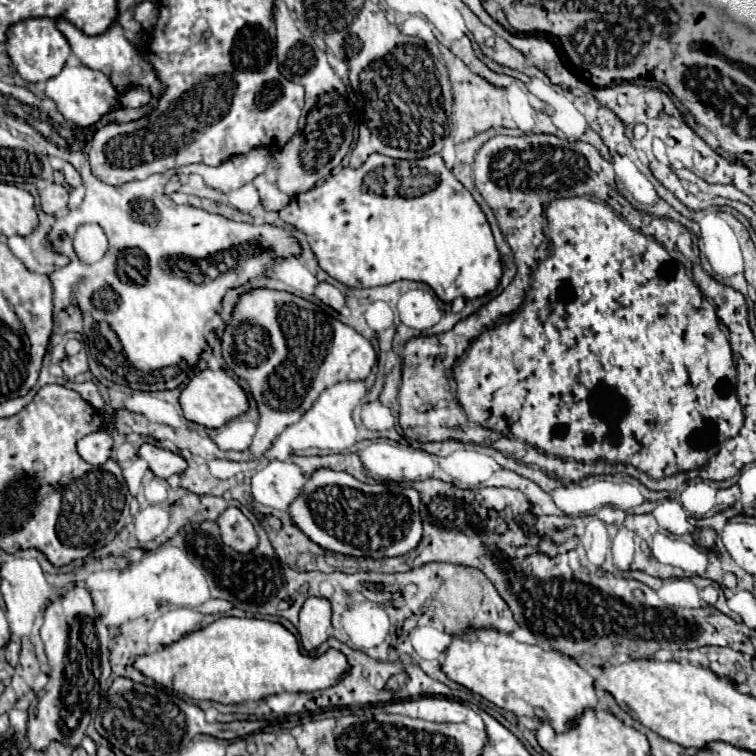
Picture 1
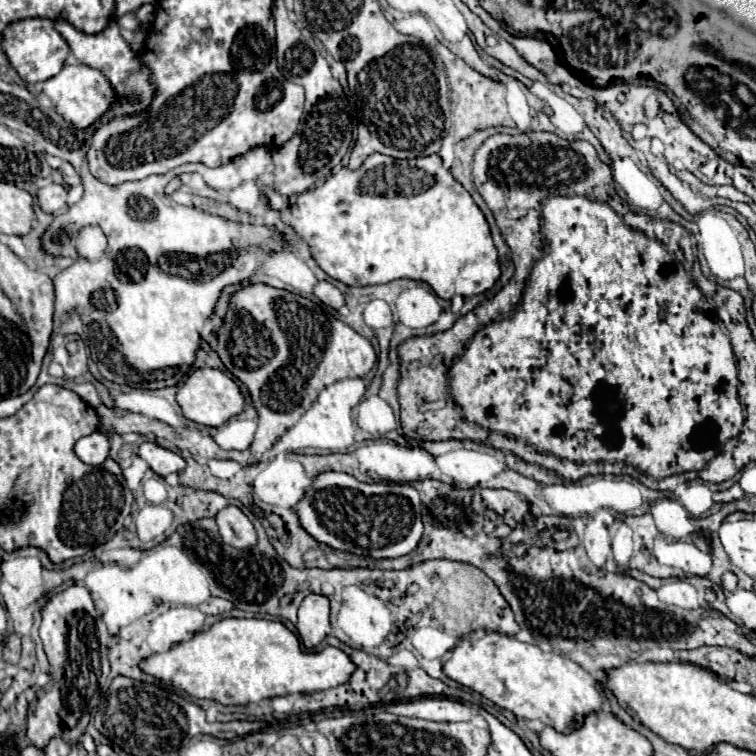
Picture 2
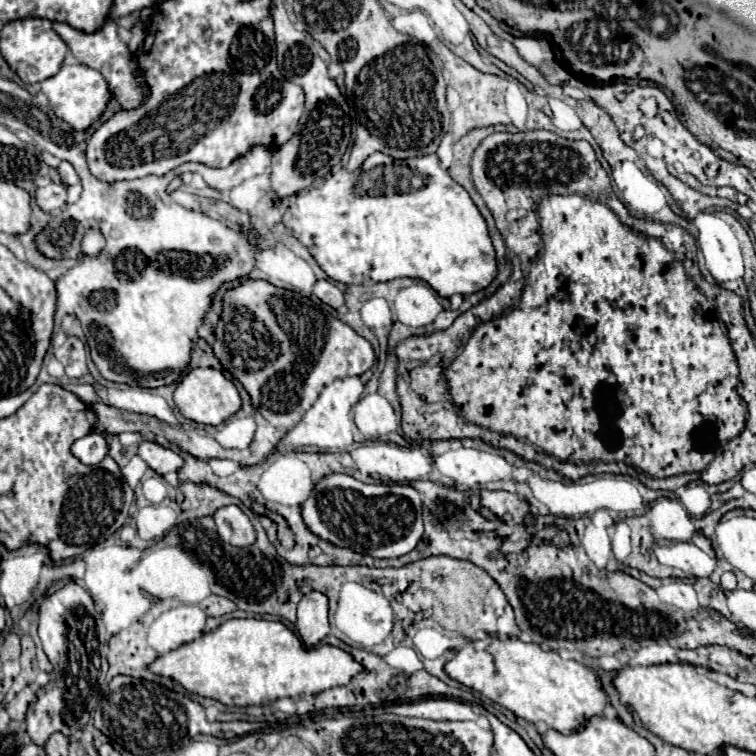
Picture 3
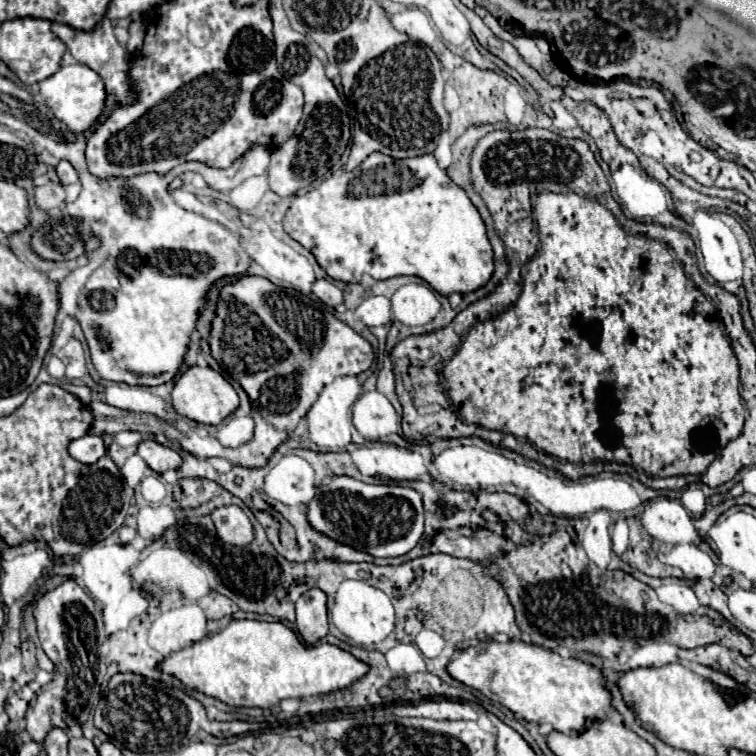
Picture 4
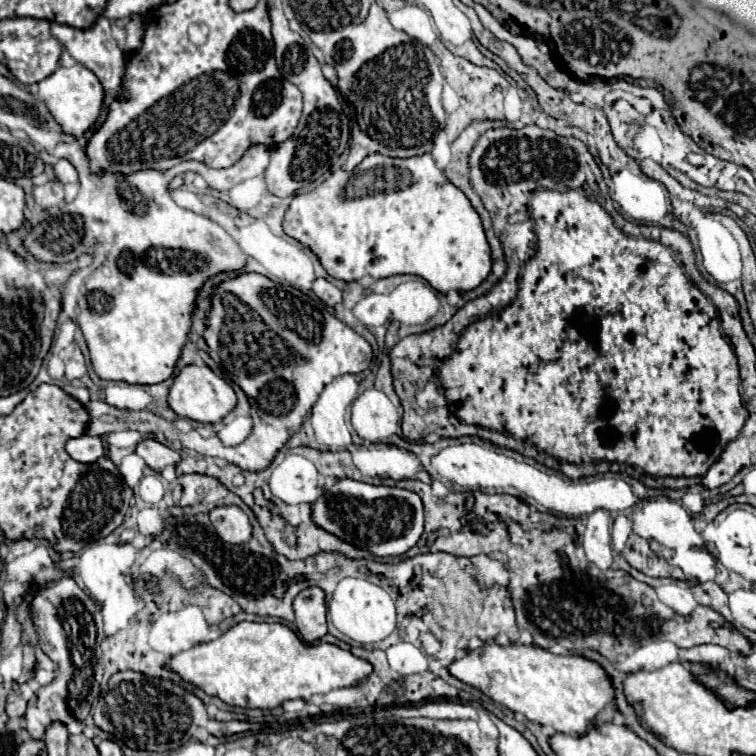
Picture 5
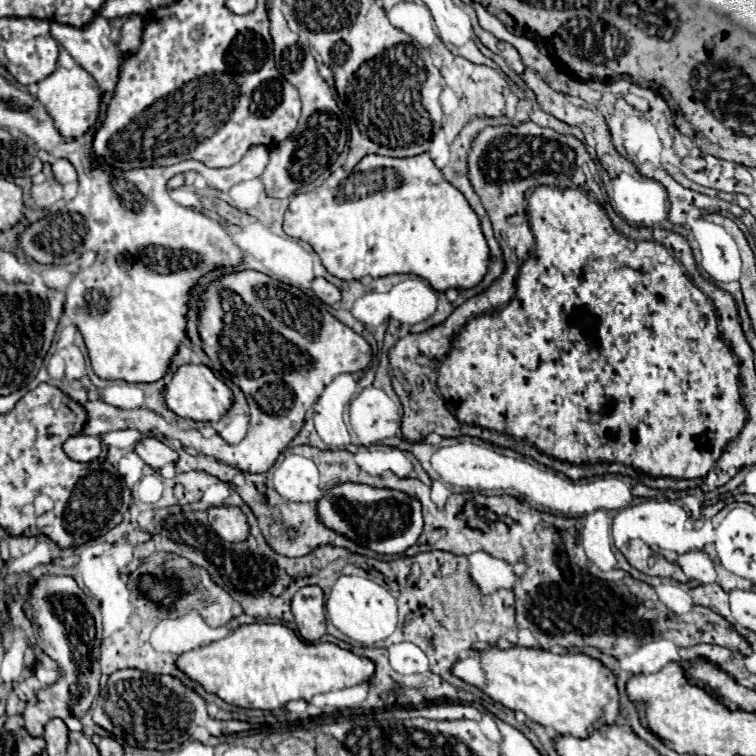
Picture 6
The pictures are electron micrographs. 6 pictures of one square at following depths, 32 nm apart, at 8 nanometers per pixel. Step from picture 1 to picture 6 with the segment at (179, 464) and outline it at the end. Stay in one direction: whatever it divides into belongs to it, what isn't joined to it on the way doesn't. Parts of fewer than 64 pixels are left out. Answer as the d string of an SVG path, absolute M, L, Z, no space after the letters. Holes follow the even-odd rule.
M148 436L148 438L142 438L138 444L136 444L136 450L134 450L150 468L154 470L160 470L164 468L166 464L174 464L178 460L178 452L174 452L172 448L168 448L164 442Z

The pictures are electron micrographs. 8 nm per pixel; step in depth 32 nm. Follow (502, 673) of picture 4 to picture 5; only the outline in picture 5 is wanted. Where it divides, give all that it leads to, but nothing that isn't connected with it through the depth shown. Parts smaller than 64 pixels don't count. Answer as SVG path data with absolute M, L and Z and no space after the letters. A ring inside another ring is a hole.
M486 644L482 650L468 650L462 658L454 660L450 664L450 674L458 680L462 680L468 686L474 686L482 690L488 698L494 702L510 708L512 712L524 714L530 722L538 724L550 724L556 732L570 734L570 736L584 736L592 726L600 726L608 720L612 720L612 714L616 710L614 706L614 690L610 686L610 678L598 666L596 662L590 662L580 656L558 656L550 650L544 650L540 646L526 646L526 644Z

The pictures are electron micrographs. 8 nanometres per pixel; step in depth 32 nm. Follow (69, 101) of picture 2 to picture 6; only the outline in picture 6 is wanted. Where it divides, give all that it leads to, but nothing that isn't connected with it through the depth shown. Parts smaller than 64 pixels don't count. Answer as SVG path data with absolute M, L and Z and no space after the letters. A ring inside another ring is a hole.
M78 64L74 68L56 68L50 76L38 82L38 100L46 106L48 114L54 118L60 134L64 136L82 136L98 120L102 90L96 84L94 76L84 72Z

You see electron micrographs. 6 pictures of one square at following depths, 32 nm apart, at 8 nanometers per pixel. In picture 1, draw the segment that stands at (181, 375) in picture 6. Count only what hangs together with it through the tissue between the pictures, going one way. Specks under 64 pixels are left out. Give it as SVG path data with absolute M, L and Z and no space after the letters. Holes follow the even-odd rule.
M202 370L198 372L182 390L180 394L180 406L184 410L184 418L196 424L202 424L206 428L220 428L226 422L230 422L232 418L238 418L240 414L248 412L250 404L248 404L248 396L242 390L242 386L228 376L224 370Z

